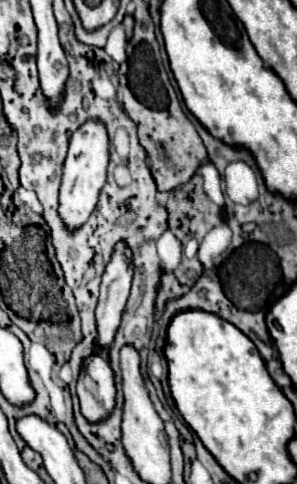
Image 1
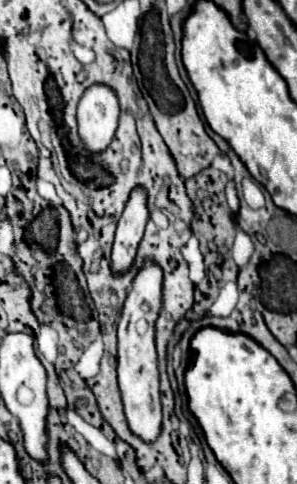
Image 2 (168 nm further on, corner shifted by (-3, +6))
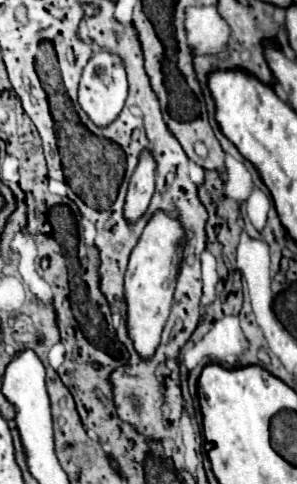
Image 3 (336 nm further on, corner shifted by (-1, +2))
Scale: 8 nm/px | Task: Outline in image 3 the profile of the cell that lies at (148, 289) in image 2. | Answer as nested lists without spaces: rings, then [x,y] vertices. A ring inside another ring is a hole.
[[[156,212],[146,224],[140,242],[130,254],[130,264],[126,270],[126,328],[134,344],[134,350],[142,360],[150,360],[160,344],[162,328],[168,320],[172,308],[172,296],[178,276],[178,264],[182,260],[182,244],[186,236],[176,220],[170,220],[164,212]]]

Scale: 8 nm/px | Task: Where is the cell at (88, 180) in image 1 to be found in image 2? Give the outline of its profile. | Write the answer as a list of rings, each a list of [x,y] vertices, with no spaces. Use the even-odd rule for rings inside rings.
[[[92,84],[78,102],[78,130],[90,154],[108,148],[120,116],[118,96],[106,84]]]

